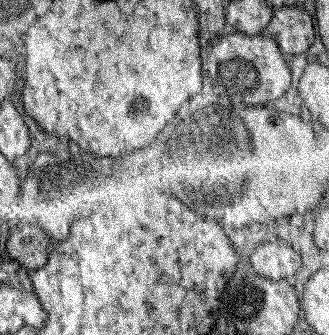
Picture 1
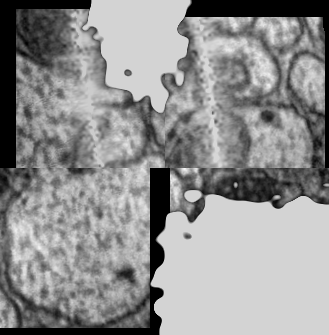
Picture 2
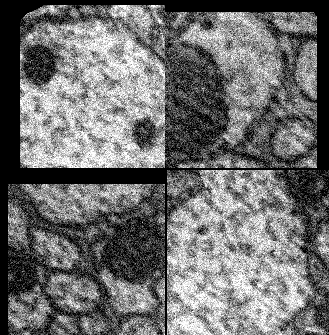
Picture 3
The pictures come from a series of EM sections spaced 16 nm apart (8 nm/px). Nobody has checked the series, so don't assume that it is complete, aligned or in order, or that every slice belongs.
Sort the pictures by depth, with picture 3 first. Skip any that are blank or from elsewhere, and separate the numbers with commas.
3, 1, 2

